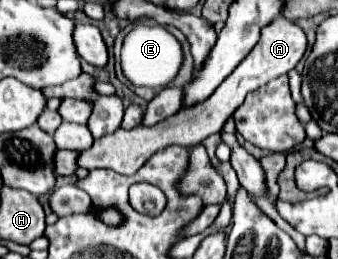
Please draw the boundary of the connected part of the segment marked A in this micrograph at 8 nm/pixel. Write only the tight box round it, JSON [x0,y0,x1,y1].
[76,17,306,175]

